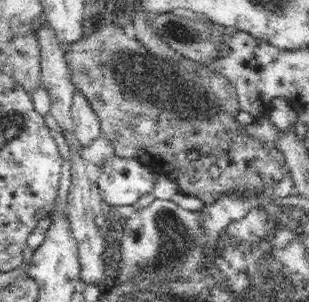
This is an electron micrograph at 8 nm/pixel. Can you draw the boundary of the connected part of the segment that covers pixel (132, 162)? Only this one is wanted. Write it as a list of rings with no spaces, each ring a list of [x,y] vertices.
[[[114,154],[102,165],[96,180],[97,191],[103,201],[112,207],[135,205],[154,188],[155,171],[136,158],[119,157]]]

